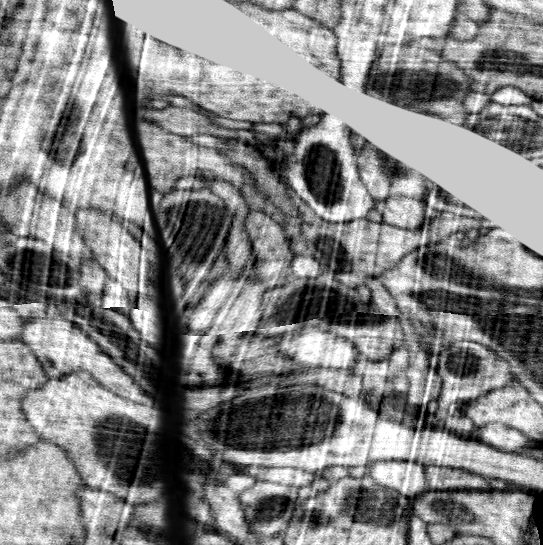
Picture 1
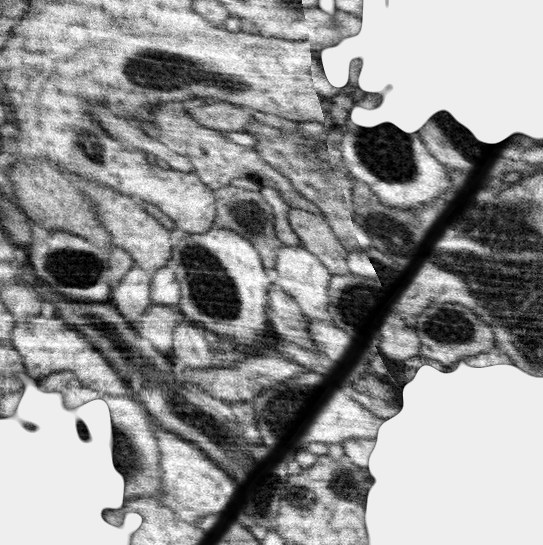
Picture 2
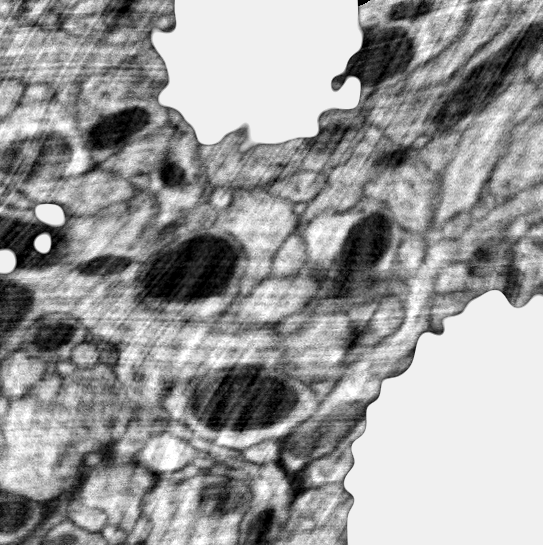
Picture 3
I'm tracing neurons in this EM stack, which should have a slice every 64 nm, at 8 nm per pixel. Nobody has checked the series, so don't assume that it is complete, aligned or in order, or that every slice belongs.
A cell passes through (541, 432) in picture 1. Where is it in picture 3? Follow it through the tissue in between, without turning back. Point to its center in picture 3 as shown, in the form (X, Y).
(21, 369)

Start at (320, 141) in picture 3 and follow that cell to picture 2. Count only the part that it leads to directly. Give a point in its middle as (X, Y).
(313, 167)

